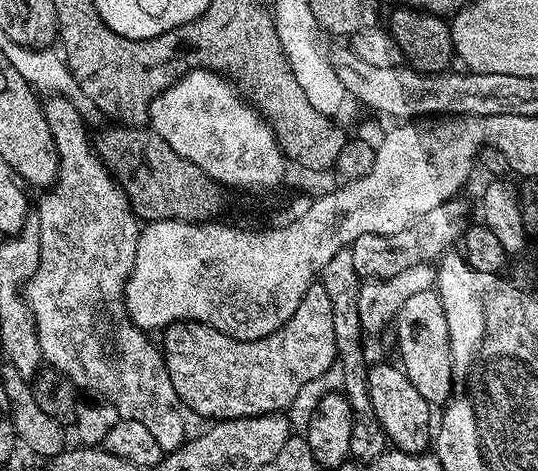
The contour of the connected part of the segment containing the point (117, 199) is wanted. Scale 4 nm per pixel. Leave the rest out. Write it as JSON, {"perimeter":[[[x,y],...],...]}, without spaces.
{"perimeter":[[[52,95],[43,101],[43,114],[49,123],[49,131],[53,131],[53,139],[57,147],[57,155],[59,156],[59,173],[55,177],[55,184],[46,190],[47,193],[39,201],[39,214],[37,220],[39,222],[39,242],[41,243],[41,251],[39,252],[39,266],[37,271],[33,271],[33,275],[24,285],[22,295],[26,301],[29,311],[35,320],[35,330],[37,331],[37,343],[41,343],[41,351],[43,352],[43,360],[50,368],[64,373],[69,380],[74,383],[76,389],[84,394],[96,393],[96,398],[102,399],[106,404],[117,407],[120,418],[124,421],[136,421],[142,423],[150,433],[153,439],[157,439],[157,443],[163,448],[164,454],[169,454],[174,449],[179,449],[184,441],[188,440],[187,421],[183,418],[185,414],[185,406],[180,401],[177,391],[173,391],[173,379],[169,379],[169,371],[163,362],[163,355],[158,344],[155,345],[151,341],[147,341],[148,334],[144,330],[136,327],[131,322],[131,317],[127,313],[127,304],[123,302],[123,292],[127,286],[129,275],[133,271],[133,263],[137,259],[137,243],[139,242],[139,231],[141,222],[132,211],[131,205],[127,202],[127,197],[123,194],[123,189],[115,182],[111,176],[111,170],[103,164],[103,158],[99,156],[94,144],[92,134],[87,134],[87,125],[83,122],[80,106],[64,95]]]}

